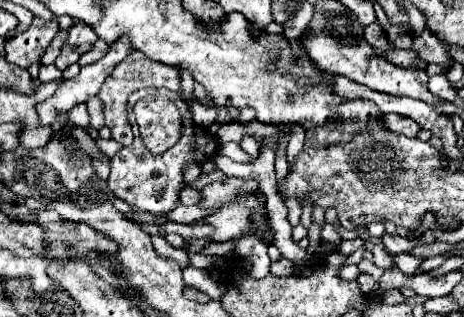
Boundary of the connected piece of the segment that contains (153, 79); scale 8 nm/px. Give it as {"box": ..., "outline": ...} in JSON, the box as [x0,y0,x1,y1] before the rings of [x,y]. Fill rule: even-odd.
{"box":[97,51,181,147],"outline":[[[131,51],[119,65],[115,65],[115,69],[109,73],[103,87],[97,93],[97,97],[99,97],[101,105],[103,105],[103,111],[105,111],[105,125],[111,129],[113,139],[117,143],[121,143],[123,147],[133,143],[131,123],[127,121],[127,109],[125,109],[129,93],[133,93],[135,89],[141,89],[141,87],[169,87],[173,91],[179,91],[179,83],[181,83],[179,81],[179,69],[173,69],[173,67],[169,67],[165,63],[151,61],[141,51]]]}

